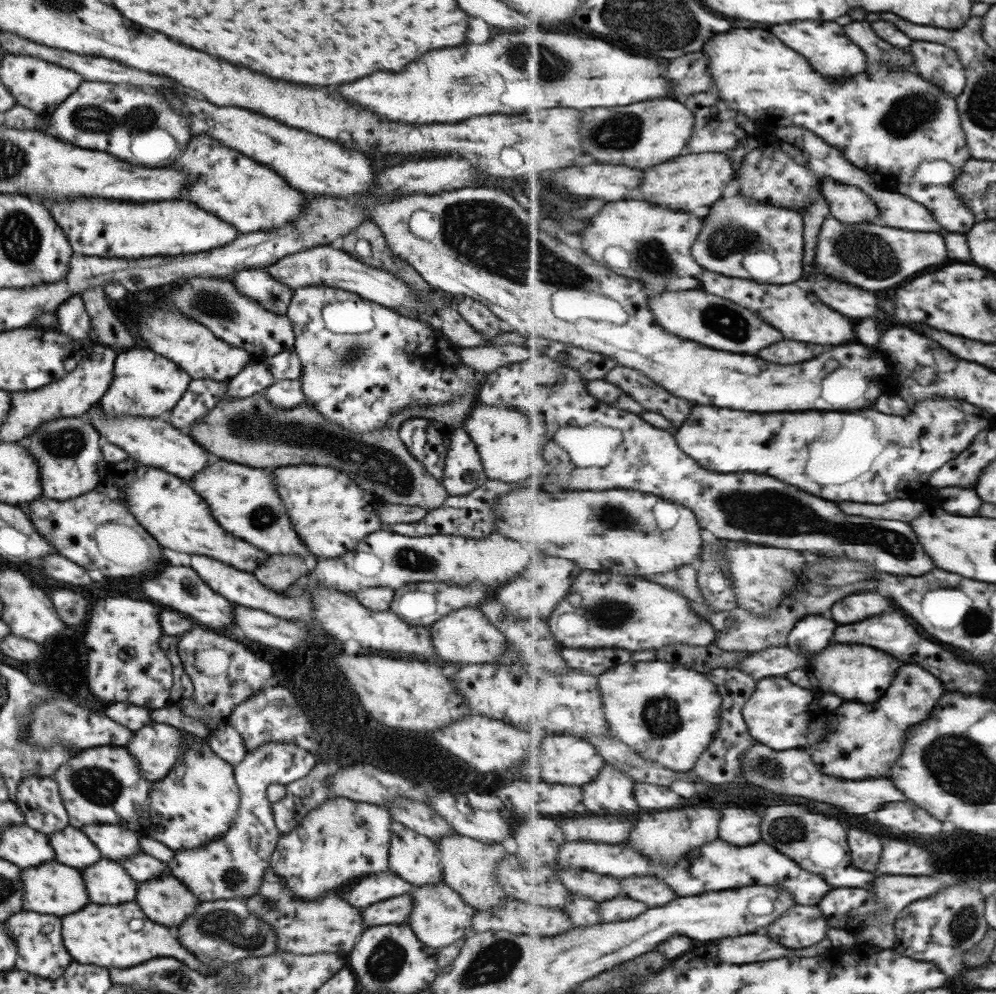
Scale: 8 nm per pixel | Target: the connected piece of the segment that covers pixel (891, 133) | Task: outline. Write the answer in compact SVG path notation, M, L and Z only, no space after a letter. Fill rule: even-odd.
M733 28L727 34L709 40L703 52L710 56L708 70L716 85L716 92L729 108L735 108L756 121L762 118L774 120L778 127L798 126L811 129L817 136L841 149L853 164L871 173L879 186L903 193L929 208L933 217L949 232L965 235L976 225L973 211L955 193L955 189L941 184L923 184L919 180L917 172L921 168L921 162L929 164L937 159L948 162L954 175L961 176L961 171L964 171L968 160L972 158L972 152L968 147L956 97L945 92L940 85L933 84L931 80L925 80L918 71L897 70L883 64L869 66L863 74L843 79L825 76L815 72L805 56L785 46L769 30L761 28Z

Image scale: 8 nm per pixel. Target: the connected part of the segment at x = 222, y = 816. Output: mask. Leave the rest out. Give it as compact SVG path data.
M189 742L179 764L163 778L150 782L150 825L143 832L172 851L200 847L228 830L239 810L238 786L232 766L212 752L208 744Z

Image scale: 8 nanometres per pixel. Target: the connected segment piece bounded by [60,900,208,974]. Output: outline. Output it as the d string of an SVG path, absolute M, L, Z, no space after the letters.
M134 900L114 905L86 904L77 912L60 917L60 935L65 951L79 964L124 969L148 959L175 957L200 974L208 970L196 956L183 949L170 928L149 920Z

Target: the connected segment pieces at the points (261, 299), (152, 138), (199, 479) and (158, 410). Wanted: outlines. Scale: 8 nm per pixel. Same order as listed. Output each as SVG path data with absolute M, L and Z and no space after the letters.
M262 268L238 270L231 277L236 291L275 315L286 315L292 290L273 280Z
M82 80L79 88L77 87L75 92L72 92L49 114L48 125L54 132L54 136L66 143L91 151L103 151L126 163L143 167L167 166L163 162L175 160L175 156L181 154L191 138L187 120L180 112L177 114L176 109L169 106L164 98L161 98L161 93L151 90L141 92L140 88L131 85L95 81Z
M217 460L197 472L191 484L193 490L209 504L211 516L217 520L217 524L221 524L221 528L225 528L225 532L231 536L237 536L269 555L302 556L303 560L313 565L317 558L310 554L292 529L289 518L285 516L285 507L276 493L272 476L267 474L269 470L271 468L249 468Z
M126 350L116 355L113 378L97 406L106 415L164 417L184 393L190 376L151 350Z

